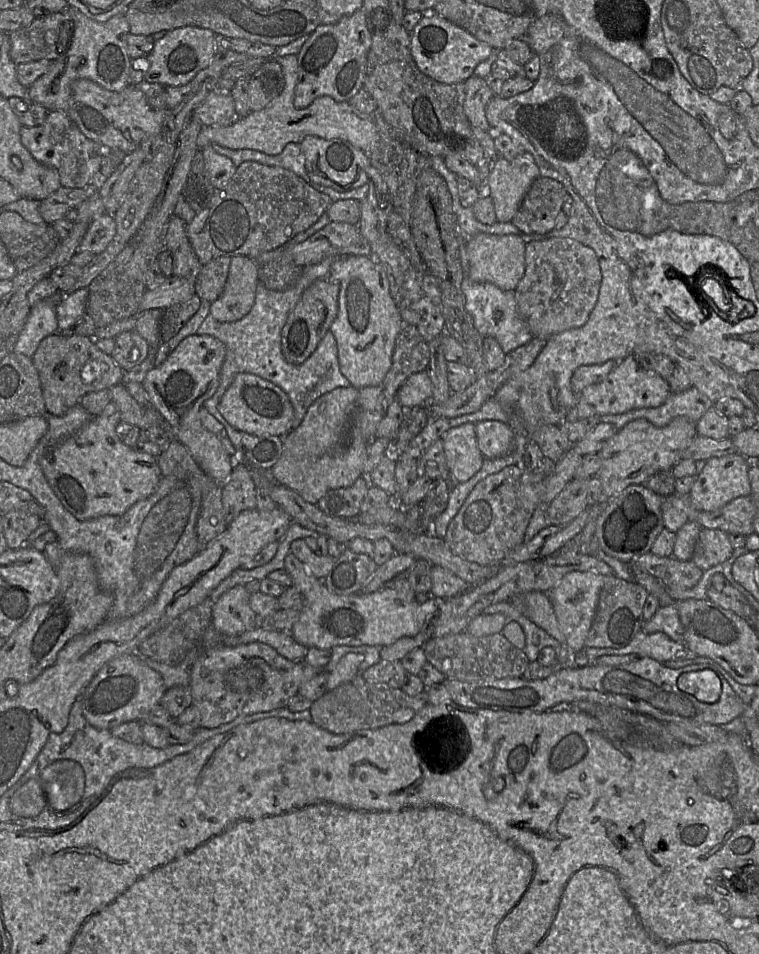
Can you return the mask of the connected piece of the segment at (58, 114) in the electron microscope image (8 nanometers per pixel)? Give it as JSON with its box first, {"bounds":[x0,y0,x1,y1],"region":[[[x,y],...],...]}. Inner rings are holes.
{"bounds":[20,111,108,188],"region":[[[49,111],[47,114],[47,117],[45,119],[45,121],[38,125],[38,126],[34,126],[34,127],[26,127],[26,126],[22,126],[21,130],[20,130],[20,137],[21,137],[21,143],[23,144],[23,146],[30,152],[30,154],[33,156],[33,158],[46,166],[49,167],[53,167],[55,168],[60,176],[60,182],[61,182],[61,186],[63,187],[67,187],[67,188],[82,188],[88,184],[97,184],[99,187],[103,185],[102,182],[102,177],[100,174],[100,166],[102,163],[102,159],[103,159],[103,148],[108,148],[106,146],[103,146],[89,138],[87,138],[82,132],[81,130],[77,127],[77,125],[70,119],[70,117],[68,116],[67,112],[65,111]]]}

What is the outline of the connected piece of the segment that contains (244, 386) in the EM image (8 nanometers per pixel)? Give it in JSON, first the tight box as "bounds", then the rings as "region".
{"bounds":[218,374,294,436],"region":[[[237,374],[222,396],[218,410],[231,426],[249,434],[285,436],[292,430],[294,409],[287,393],[254,374]]]}

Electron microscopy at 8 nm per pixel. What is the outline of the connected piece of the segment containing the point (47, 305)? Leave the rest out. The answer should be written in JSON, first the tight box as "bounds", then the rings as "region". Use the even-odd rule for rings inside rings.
{"bounds":[15,293,65,358],"region":[[[57,293],[30,307],[26,323],[15,344],[15,352],[32,358],[41,340],[58,332],[56,305],[65,295]]]}

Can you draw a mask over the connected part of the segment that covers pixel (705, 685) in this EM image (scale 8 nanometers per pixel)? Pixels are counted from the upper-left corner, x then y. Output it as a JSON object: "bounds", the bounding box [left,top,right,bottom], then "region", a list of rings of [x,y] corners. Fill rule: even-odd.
{"bounds":[677,669,721,703],"region":[[[712,669],[683,673],[677,679],[677,686],[701,702],[714,703],[721,695],[721,680]]]}

